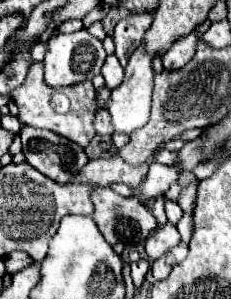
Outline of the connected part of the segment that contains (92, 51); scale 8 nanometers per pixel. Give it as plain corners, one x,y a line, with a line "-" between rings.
80,29
76,33
64,35
58,33
48,41
46,55
44,55
44,81
50,87
70,87
76,85
78,81
90,81
94,79
106,59
106,51
102,47
102,41
92,37
86,29

